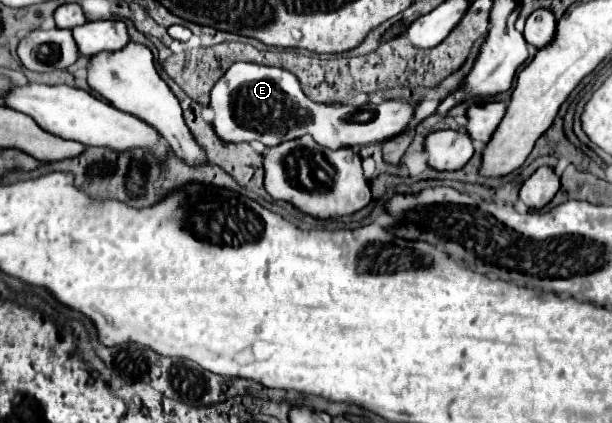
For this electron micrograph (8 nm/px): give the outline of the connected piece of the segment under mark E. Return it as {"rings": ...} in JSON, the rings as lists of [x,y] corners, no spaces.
{"rings":[[[234,63],[212,87],[210,107],[214,109],[212,127],[228,143],[252,141],[258,139],[266,147],[274,147],[282,141],[296,139],[302,135],[312,135],[316,143],[330,149],[346,145],[366,145],[382,143],[398,133],[402,133],[414,119],[416,103],[386,99],[380,105],[364,103],[360,107],[342,105],[340,123],[332,123],[334,109],[332,105],[322,105],[310,101],[300,81],[294,73],[278,67],[266,67],[258,63]]]}

